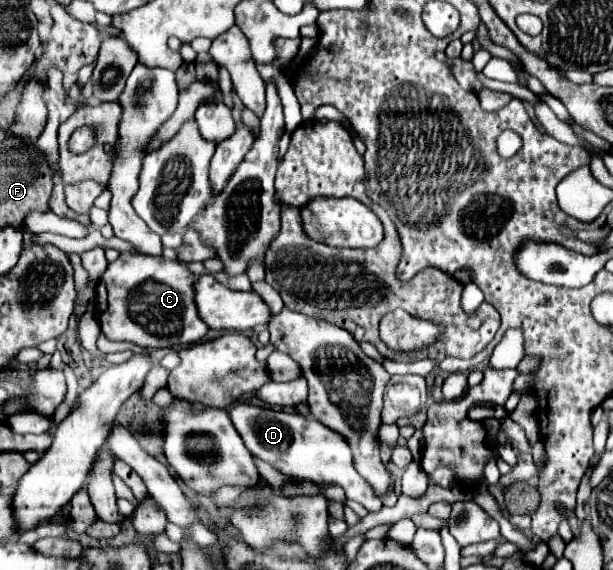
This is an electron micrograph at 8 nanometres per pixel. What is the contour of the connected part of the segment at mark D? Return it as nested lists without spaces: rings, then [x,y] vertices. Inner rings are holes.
[[[237,405],[231,411],[231,421],[237,433],[243,437],[247,449],[281,473],[297,475],[315,483],[337,483],[343,489],[351,489],[351,499],[363,503],[367,511],[381,509],[381,499],[353,465],[353,453],[347,439],[317,419],[295,413],[279,413],[257,405]],[[297,469],[303,469],[303,473]]]

